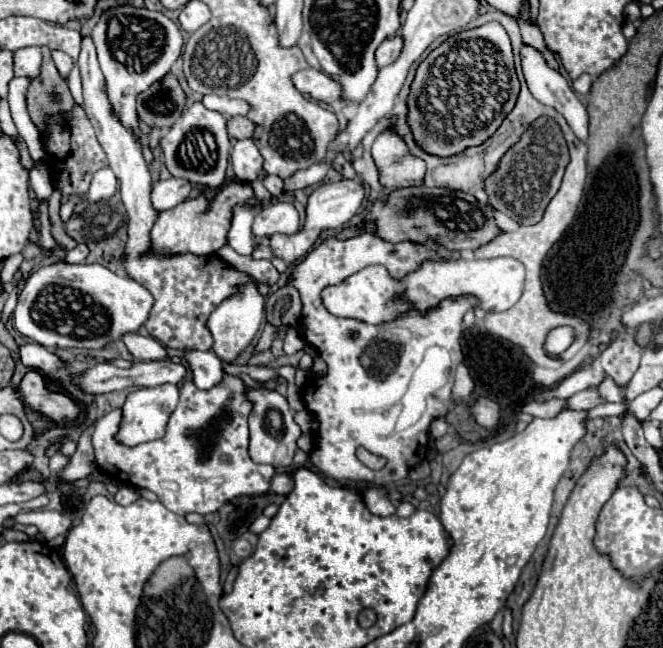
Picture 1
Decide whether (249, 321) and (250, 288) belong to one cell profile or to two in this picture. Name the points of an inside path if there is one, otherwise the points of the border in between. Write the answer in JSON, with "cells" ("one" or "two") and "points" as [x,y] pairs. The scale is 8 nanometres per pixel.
{"cells":"one","points":[[249,305]]}

